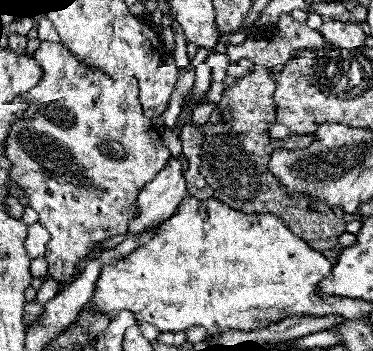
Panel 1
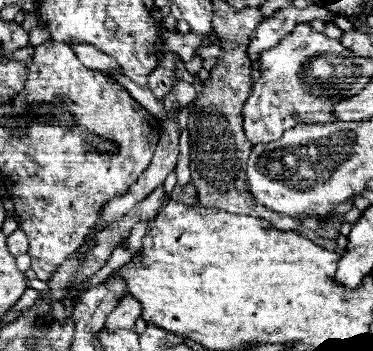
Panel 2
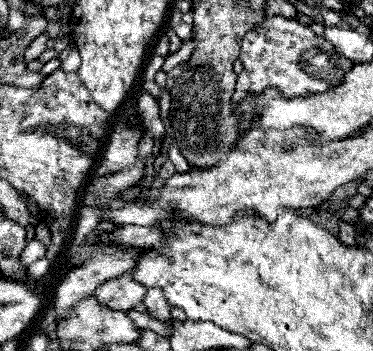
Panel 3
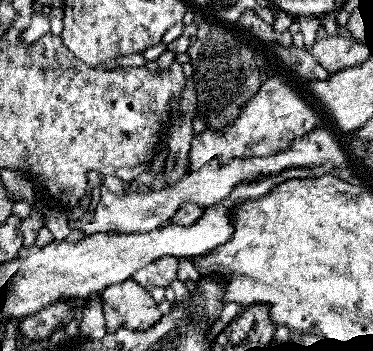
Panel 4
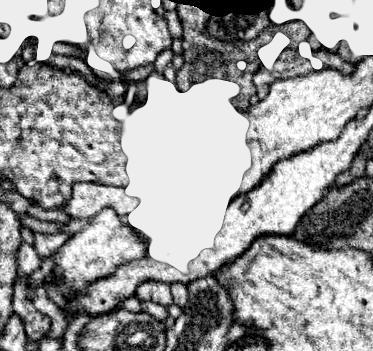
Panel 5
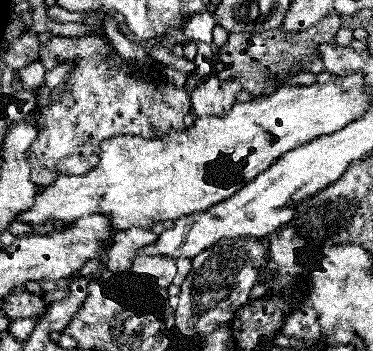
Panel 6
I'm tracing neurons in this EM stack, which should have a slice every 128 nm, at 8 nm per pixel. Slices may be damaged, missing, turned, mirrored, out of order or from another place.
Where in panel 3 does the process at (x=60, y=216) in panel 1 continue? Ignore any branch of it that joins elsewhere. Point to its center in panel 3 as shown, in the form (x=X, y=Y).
(x=60, y=152)

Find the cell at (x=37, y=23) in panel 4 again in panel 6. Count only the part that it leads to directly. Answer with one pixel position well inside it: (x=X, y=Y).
(x=19, y=54)

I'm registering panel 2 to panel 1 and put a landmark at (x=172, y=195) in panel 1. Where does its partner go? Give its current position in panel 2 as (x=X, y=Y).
(x=161, y=201)

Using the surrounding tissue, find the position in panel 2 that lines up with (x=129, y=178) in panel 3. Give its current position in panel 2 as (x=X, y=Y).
(x=139, y=189)

